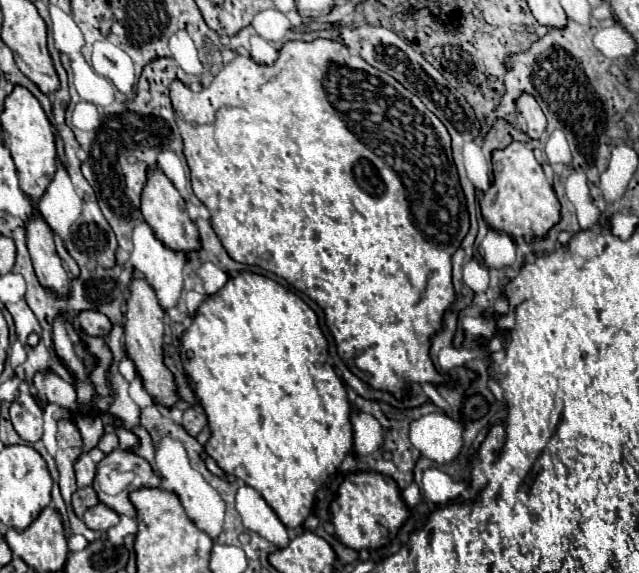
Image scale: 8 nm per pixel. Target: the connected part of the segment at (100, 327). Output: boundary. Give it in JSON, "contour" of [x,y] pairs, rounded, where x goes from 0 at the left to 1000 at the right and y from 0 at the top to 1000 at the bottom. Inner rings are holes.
{"contour":[[[131,543],[125,546],[122,553],[125,567],[128,567],[128,578],[135,585],[144,585],[144,588],[160,588],[160,592],[169,592],[172,578],[175,578],[175,564],[166,550],[153,546],[153,543]]]}

